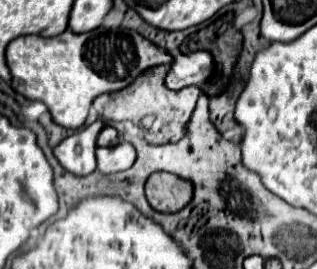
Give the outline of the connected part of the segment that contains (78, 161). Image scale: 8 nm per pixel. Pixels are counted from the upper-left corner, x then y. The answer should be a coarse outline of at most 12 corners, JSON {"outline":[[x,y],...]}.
{"outline":[[104,121],[54,147],[60,165],[74,175],[96,169],[96,135]]}

